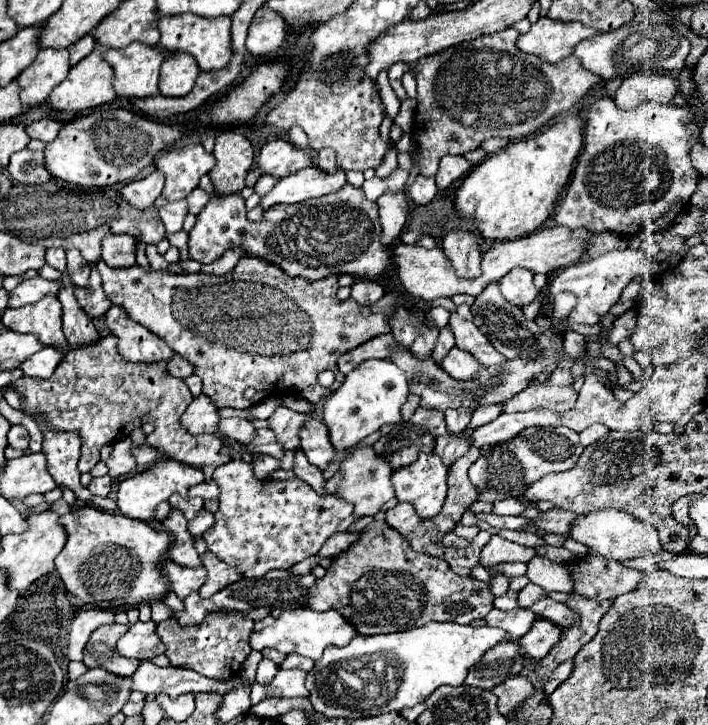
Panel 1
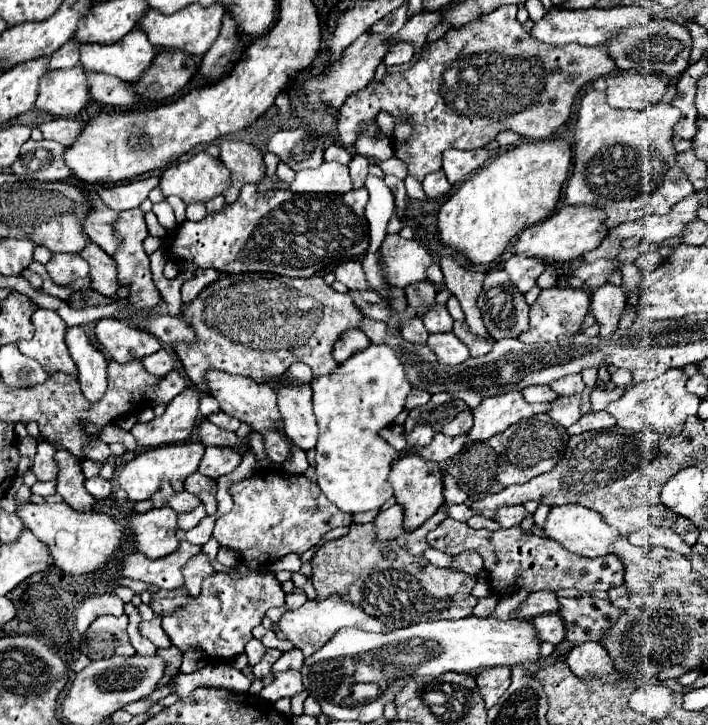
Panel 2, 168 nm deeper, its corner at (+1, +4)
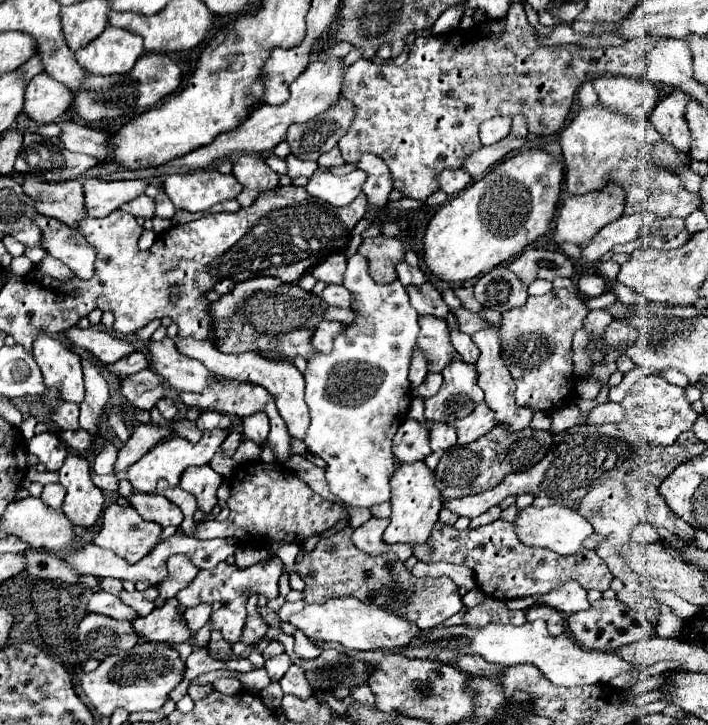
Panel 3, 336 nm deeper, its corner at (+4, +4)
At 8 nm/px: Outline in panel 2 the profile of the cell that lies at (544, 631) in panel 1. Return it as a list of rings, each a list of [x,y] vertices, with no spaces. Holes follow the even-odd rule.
[[[548,613],[548,615],[538,615],[532,619],[536,629],[540,631],[540,639],[558,645],[564,639],[564,623],[558,613]]]

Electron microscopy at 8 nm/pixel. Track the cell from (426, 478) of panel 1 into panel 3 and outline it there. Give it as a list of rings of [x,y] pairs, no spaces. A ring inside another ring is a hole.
[[[401,463],[391,479],[391,523],[383,533],[385,543],[423,543],[443,507],[441,491],[435,487],[433,471],[423,463]]]

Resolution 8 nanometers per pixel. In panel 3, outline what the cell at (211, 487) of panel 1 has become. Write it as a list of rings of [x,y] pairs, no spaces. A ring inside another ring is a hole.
[[[205,465],[205,467],[189,467],[187,471],[183,471],[179,487],[193,493],[199,503],[199,509],[205,515],[209,515],[211,509],[217,505],[215,491],[221,483],[223,483],[223,477],[217,475],[209,465]]]

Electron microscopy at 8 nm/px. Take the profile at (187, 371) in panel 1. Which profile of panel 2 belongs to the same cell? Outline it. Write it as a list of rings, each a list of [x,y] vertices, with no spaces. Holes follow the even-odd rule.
[[[160,349],[160,351],[144,357],[144,359],[142,359],[142,367],[144,367],[148,373],[152,373],[152,375],[162,377],[162,375],[166,375],[166,373],[172,371],[174,363],[172,363],[170,353],[168,353],[166,349]]]

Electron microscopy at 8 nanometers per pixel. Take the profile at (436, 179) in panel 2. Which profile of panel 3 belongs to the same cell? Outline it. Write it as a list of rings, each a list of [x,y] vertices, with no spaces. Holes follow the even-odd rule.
[[[445,169],[437,175],[437,183],[439,183],[439,189],[443,193],[455,195],[471,183],[471,177],[465,175],[465,171],[459,171],[459,169]]]

